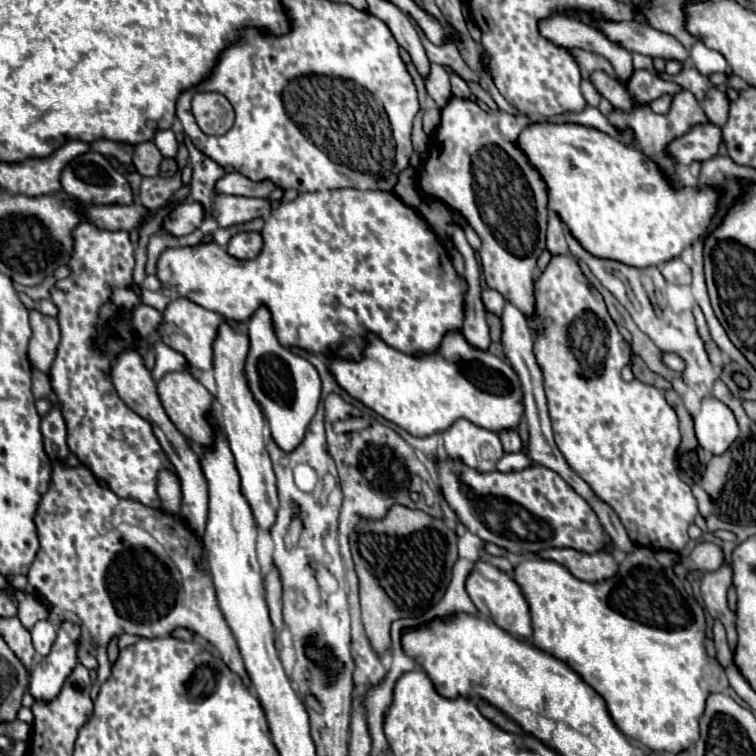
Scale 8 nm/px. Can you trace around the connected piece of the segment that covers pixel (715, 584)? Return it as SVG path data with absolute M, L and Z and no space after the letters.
M724 564L714 572L702 574L700 590L702 590L704 606L712 618L724 624L728 632L734 630L734 622L736 622L736 614L728 608L728 602L726 602L726 592L730 586L732 586L732 566L730 564Z

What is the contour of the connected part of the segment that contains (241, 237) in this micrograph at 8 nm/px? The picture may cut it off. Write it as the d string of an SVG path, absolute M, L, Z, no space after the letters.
M240 232L240 234L232 236L232 240L228 242L228 248L226 248L226 252L230 256L236 256L240 260L256 258L260 250L262 250L260 232Z

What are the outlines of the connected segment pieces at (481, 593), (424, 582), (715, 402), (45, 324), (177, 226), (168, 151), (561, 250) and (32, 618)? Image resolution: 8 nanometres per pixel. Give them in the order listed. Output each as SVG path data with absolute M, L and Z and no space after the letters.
M476 562L472 574L466 582L466 590L468 590L470 598L474 600L476 608L480 610L480 614L490 618L492 622L496 622L502 630L506 630L508 634L512 634L516 638L530 638L532 636L530 606L528 606L528 600L524 596L522 588L516 584L516 580L512 576L494 568L492 564Z
M396 504L386 518L376 522L360 522L350 534L350 548L360 578L362 624L366 628L372 650L382 654L390 650L390 626L394 620L420 618L442 600L452 580L452 568L458 560L458 536L444 524L442 518L432 518L422 510L412 510Z
M714 396L702 398L702 408L694 416L696 438L710 454L724 454L738 436L734 412Z
M30 310L30 328L32 338L28 344L28 358L32 366L48 374L56 356L56 346L60 342L58 322L56 318L44 316L38 310Z
M192 200L192 202L178 204L178 208L170 212L170 216L164 220L164 226L168 234L184 236L200 228L202 220L204 220L204 206L198 206L198 202Z
M160 130L160 132L156 132L154 144L158 146L158 150L162 152L164 158L174 158L176 152L178 152L178 142L176 142L172 130Z
M550 212L548 218L548 234L546 234L546 248L554 254L568 254L566 238L564 238L564 224L558 214Z
M32 590L18 598L18 618L26 630L30 630L38 620L48 618L48 610L38 602L38 596L38 590Z

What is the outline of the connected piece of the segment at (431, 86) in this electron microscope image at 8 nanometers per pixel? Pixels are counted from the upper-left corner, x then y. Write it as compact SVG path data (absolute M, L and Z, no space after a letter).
M430 64L430 74L426 76L424 84L426 84L426 92L434 100L436 108L446 106L446 102L452 98L450 82L448 82L448 72L442 66Z

